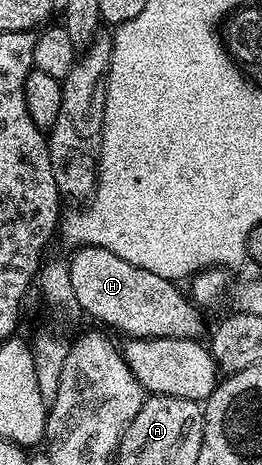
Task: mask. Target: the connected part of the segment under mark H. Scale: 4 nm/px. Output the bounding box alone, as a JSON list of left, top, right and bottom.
[67,246,204,339]

